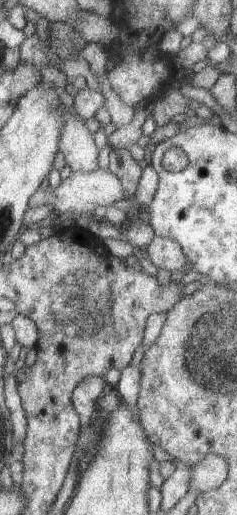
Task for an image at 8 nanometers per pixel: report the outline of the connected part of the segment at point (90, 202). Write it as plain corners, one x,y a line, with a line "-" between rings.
99,169
93,172
72,171
69,177
61,180
58,187
48,186
43,189
39,187
37,192
29,198
29,206
51,205
53,210
70,218
81,216
82,214
91,214
97,206
111,207
115,202
125,198
125,191
119,182
119,178
111,171

